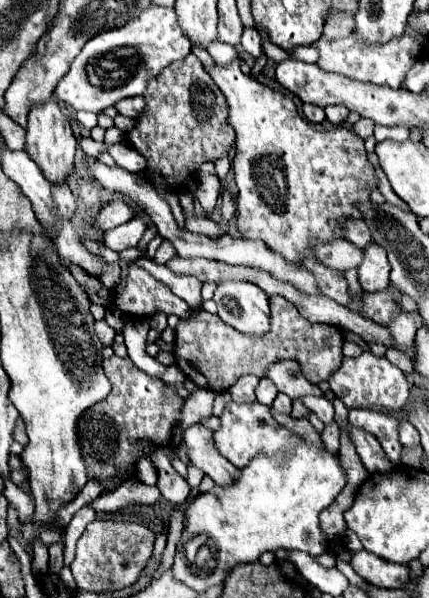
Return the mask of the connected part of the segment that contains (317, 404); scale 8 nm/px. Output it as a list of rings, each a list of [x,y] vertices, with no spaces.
[[[311,395],[303,397],[301,401],[307,403],[309,409],[311,409],[325,425],[333,423],[333,405],[331,405],[331,401],[327,401],[325,397],[311,397]]]

